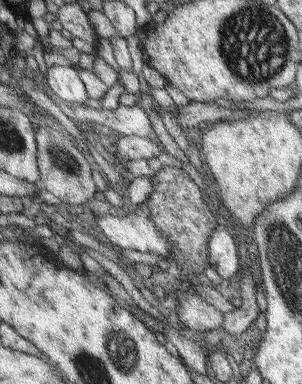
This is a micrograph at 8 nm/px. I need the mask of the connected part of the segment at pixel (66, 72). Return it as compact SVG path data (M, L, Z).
M73 66L47 68L44 78L47 79L51 90L64 101L85 104L89 100L87 88Z

